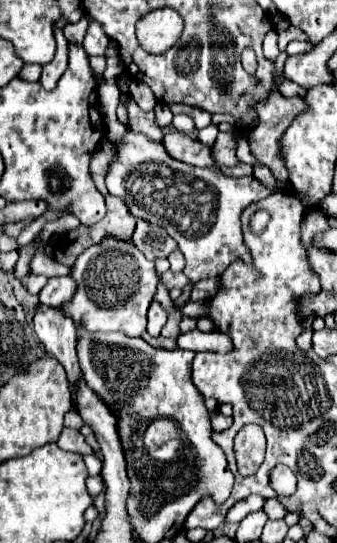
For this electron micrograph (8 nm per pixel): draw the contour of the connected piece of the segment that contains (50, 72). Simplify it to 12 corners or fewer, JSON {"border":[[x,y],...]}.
{"border":[[61,29],[55,57],[43,65],[41,83],[47,91],[57,85],[67,63],[67,39]]}

